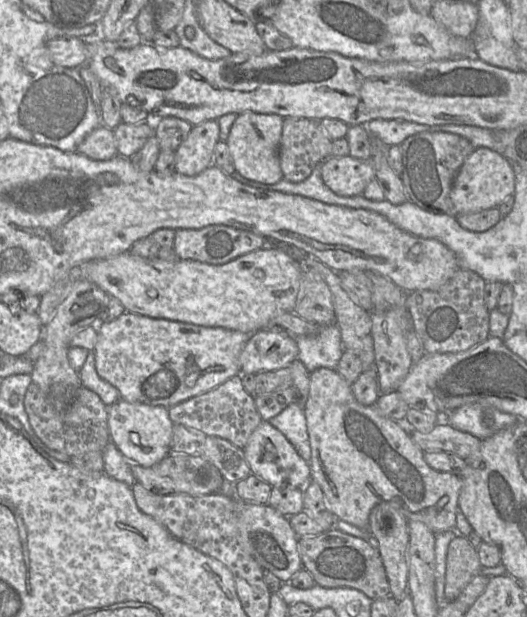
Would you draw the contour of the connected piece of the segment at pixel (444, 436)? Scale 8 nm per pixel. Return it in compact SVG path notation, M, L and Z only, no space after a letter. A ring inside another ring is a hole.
M437 425L429 433L410 431L415 444L423 451L443 451L468 459L478 451L482 440L450 425Z

